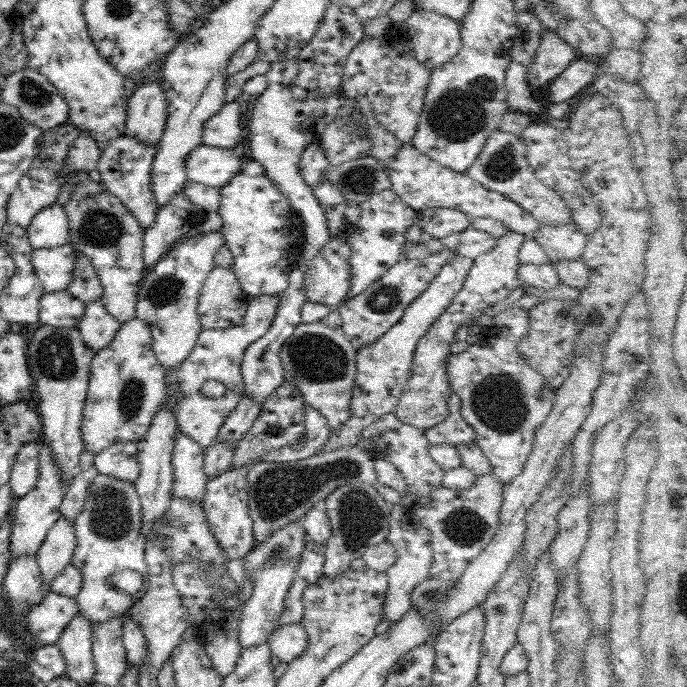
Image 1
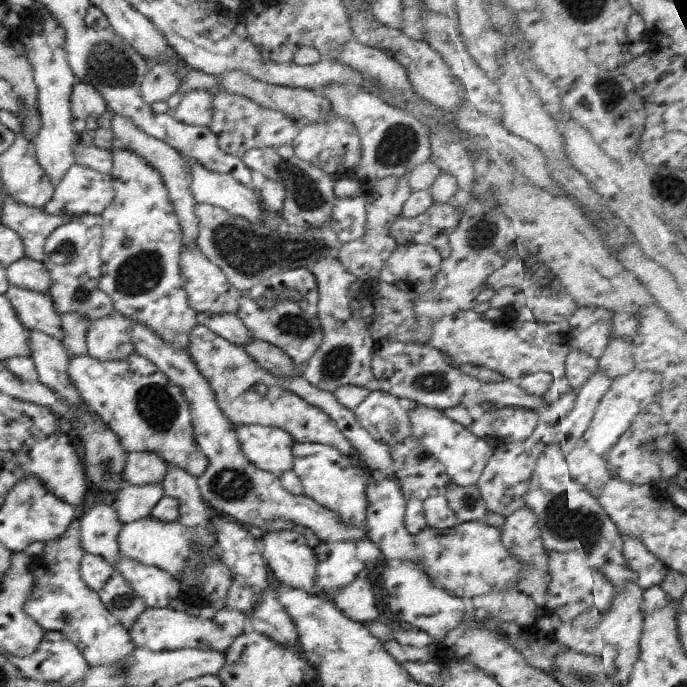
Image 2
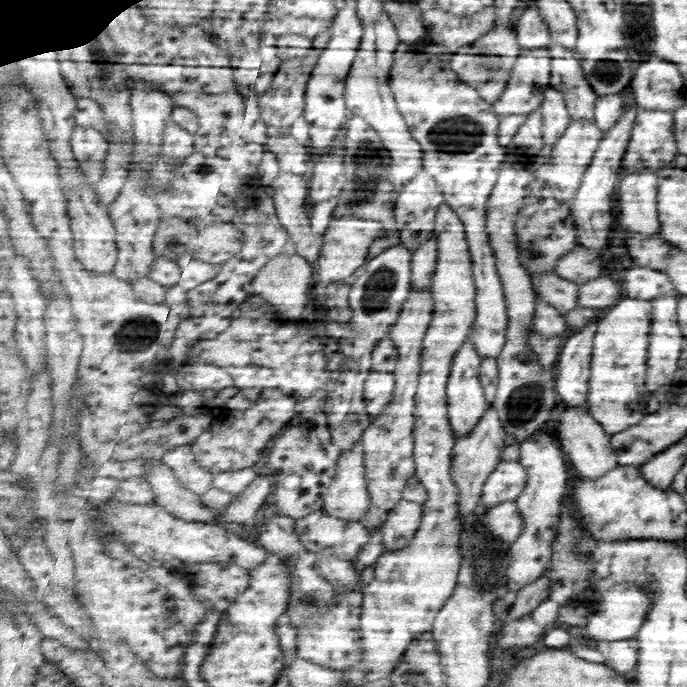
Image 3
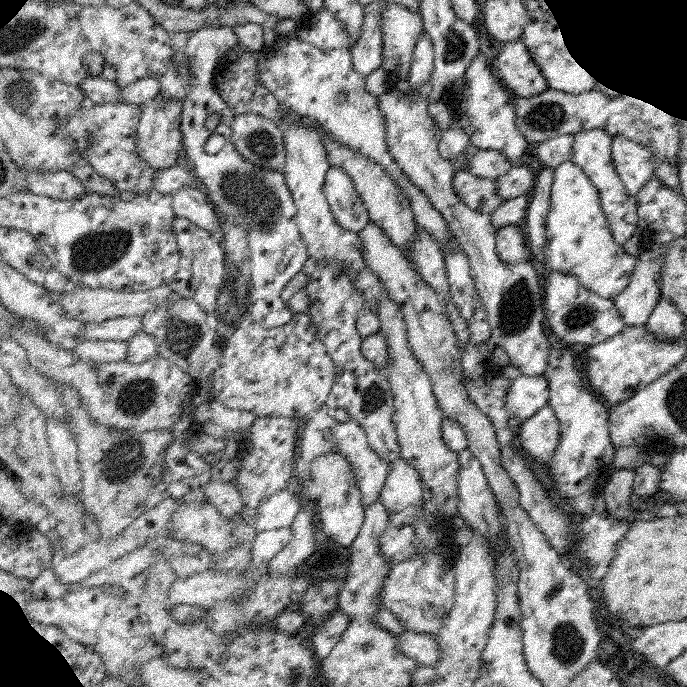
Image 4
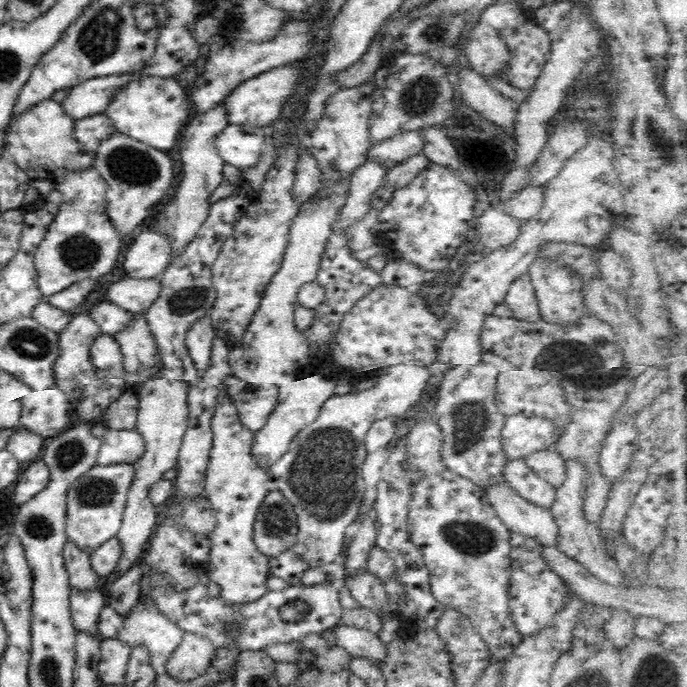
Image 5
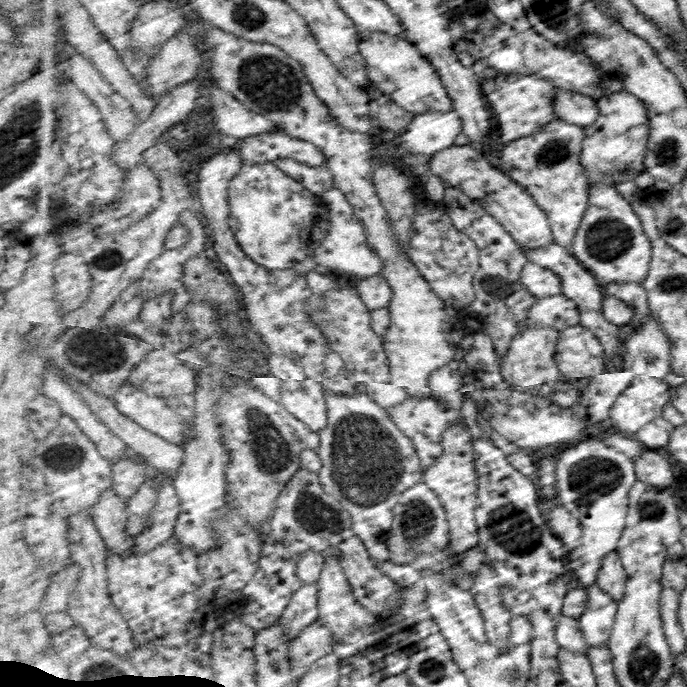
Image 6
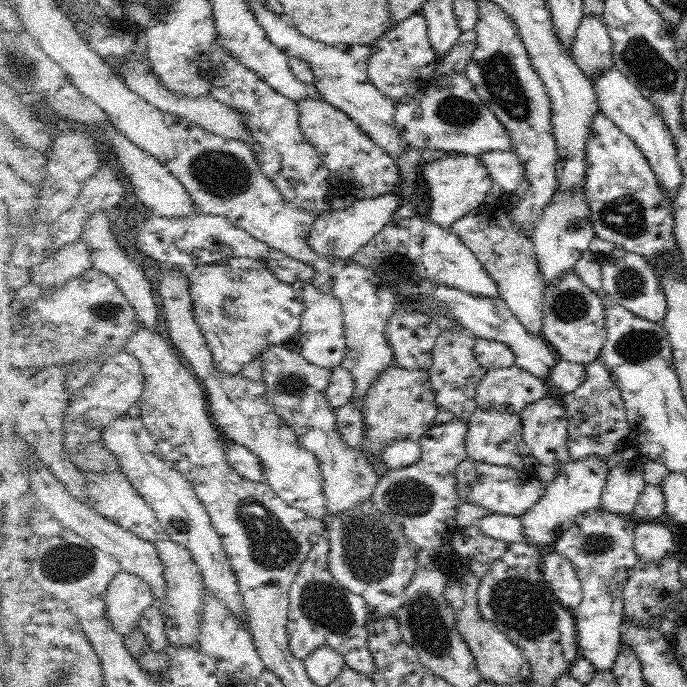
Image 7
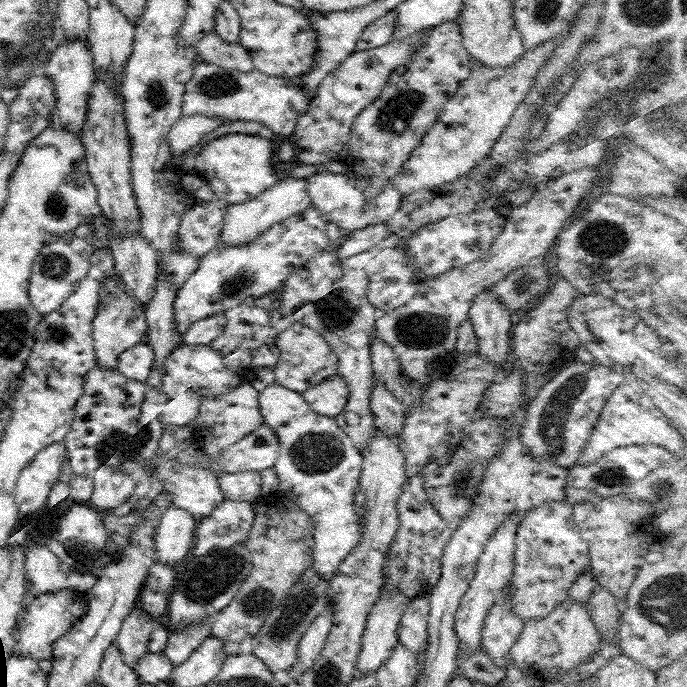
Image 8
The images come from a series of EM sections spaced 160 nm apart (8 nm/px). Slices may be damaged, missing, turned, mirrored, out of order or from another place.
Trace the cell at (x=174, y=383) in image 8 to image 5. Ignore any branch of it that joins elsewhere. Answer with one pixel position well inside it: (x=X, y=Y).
(x=109, y=319)

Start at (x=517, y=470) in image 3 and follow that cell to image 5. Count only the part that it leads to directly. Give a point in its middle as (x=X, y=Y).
(x=239, y=146)

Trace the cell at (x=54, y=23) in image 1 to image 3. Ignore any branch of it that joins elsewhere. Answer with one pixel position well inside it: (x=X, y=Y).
(x=620, y=504)

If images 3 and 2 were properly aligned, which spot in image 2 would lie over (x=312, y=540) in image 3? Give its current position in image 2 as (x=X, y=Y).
(x=525, y=467)

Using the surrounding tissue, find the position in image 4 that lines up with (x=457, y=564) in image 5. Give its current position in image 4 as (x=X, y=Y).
(x=91, y=219)

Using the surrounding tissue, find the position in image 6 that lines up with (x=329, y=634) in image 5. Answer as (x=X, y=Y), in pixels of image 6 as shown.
(x=362, y=619)

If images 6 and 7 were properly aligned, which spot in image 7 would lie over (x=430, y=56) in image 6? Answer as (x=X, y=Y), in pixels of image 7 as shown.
(x=377, y=135)

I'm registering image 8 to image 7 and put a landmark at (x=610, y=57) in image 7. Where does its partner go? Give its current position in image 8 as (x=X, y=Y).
(x=58, y=45)

